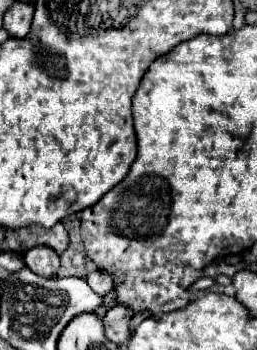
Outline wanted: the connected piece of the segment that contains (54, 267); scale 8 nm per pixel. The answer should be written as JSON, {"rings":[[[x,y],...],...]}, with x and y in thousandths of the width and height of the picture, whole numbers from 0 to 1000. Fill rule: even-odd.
{"rings":[[[136,703],[136,714],[113,714],[89,731],[89,743],[144,789],[206,794],[230,777],[230,731],[206,714],[183,714],[183,703]]]}

